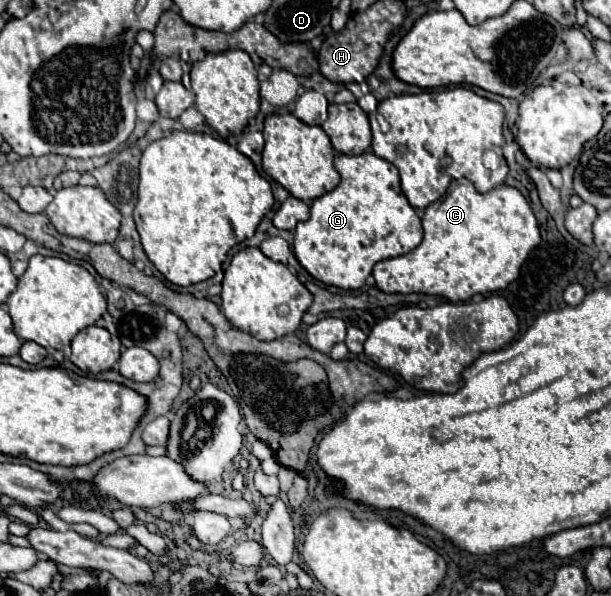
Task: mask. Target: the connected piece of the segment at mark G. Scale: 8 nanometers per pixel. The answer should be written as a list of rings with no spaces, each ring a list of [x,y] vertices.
[[[371,151],[361,155],[337,155],[335,169],[341,175],[341,183],[323,197],[317,197],[311,205],[311,217],[297,223],[293,253],[301,267],[305,267],[317,281],[339,289],[361,289],[375,263],[405,255],[415,249],[423,239],[423,227],[415,209],[409,205],[401,191],[397,167],[389,161],[379,159]]]

